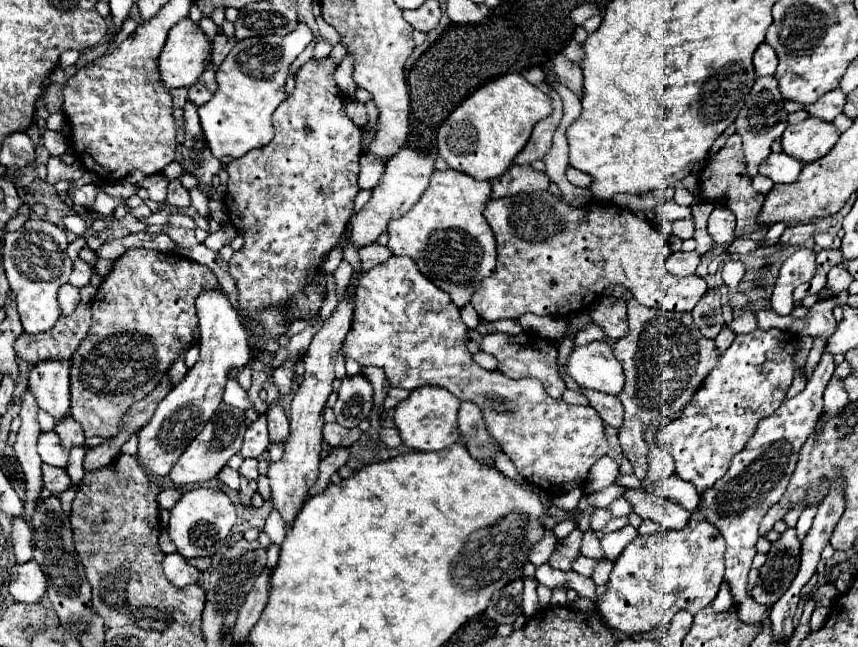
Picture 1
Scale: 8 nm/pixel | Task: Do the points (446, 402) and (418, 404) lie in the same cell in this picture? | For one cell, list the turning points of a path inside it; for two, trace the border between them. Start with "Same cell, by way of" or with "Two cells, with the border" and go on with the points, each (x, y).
Same cell, by way of (432, 407)

